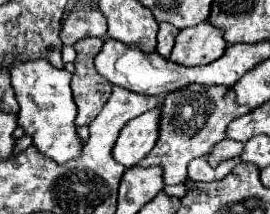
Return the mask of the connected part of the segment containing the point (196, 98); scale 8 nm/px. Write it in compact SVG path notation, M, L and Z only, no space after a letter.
M191 84L189 88L181 88L177 92L171 92L169 96L165 96L163 108L161 108L161 130L159 130L159 140L153 148L153 152L149 152L149 156L145 156L145 160L141 160L141 164L137 166L159 166L163 170L163 182L165 184L181 184L187 180L187 164L193 158L205 156L217 142L225 140L225 130L229 126L231 120L235 120L237 116L247 114L249 108L235 104L235 94L233 88L225 88L225 86L213 86L213 88L203 88L199 84Z

